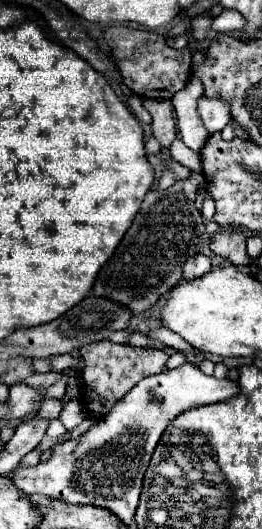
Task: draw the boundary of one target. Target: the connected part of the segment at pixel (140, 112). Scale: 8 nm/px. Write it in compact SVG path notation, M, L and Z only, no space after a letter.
M131 94L126 99L132 112L135 116L145 124L151 124L152 117L149 112L143 107L141 98L135 94Z

